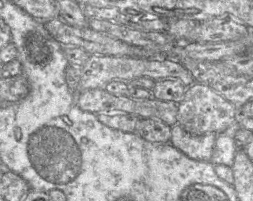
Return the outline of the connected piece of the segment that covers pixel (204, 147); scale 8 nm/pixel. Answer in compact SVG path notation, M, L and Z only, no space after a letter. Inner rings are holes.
M178 123L171 126L170 143L189 158L210 161L217 134L193 135Z

